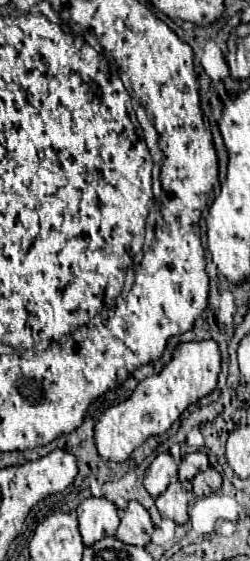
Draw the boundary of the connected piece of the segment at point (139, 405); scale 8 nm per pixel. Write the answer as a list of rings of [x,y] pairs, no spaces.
[[[202,339],[202,341],[178,343],[176,349],[172,351],[172,359],[162,367],[160,373],[142,379],[126,401],[110,405],[100,413],[94,427],[94,441],[98,455],[108,461],[126,461],[128,455],[138,445],[142,445],[152,435],[168,431],[170,425],[180,417],[180,413],[188,405],[208,395],[218,383],[218,373],[220,373],[220,351],[216,341]]]

